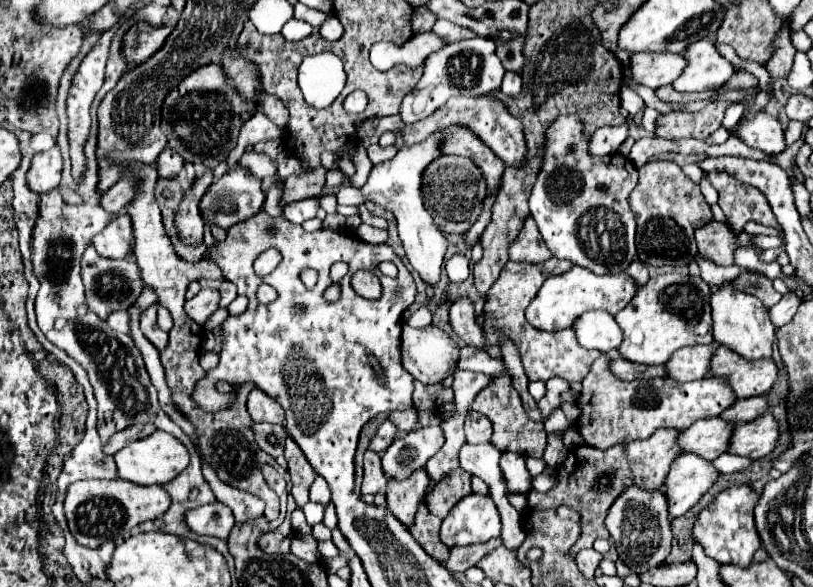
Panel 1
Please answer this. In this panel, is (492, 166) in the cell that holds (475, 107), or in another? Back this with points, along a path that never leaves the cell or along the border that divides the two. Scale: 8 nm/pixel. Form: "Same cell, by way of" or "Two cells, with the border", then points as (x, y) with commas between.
Two cells, with the border (445, 129), (448, 127), (457, 126), (461, 127), (462, 129), (470, 130), (470, 133), (473, 133), (474, 137), (479, 137), (506, 164), (506, 166)

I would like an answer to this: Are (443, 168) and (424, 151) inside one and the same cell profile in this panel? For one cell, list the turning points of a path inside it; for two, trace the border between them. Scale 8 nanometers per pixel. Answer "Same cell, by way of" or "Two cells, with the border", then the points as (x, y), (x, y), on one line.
Two cells, with the border (443, 233), (437, 228), (433, 217), (425, 208), (422, 187), (424, 173), (428, 169), (429, 164), (437, 161), (445, 154)

